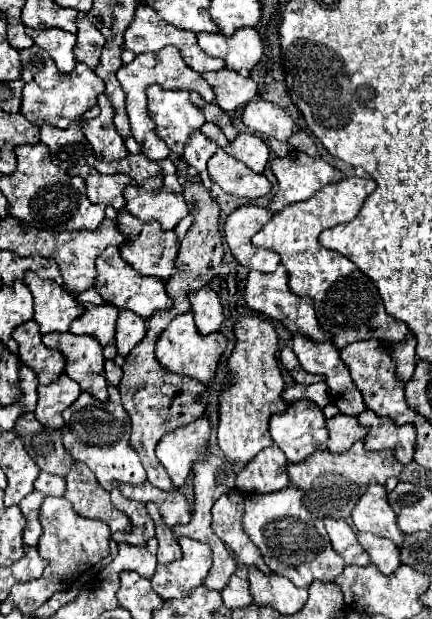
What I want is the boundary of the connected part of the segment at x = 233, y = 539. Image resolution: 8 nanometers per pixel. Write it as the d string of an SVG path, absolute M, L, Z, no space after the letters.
M232 490L220 496L212 506L212 528L234 552L240 564L254 566L268 574L270 570L264 564L258 546L252 544L252 540L242 530L242 514L244 514L244 494Z

